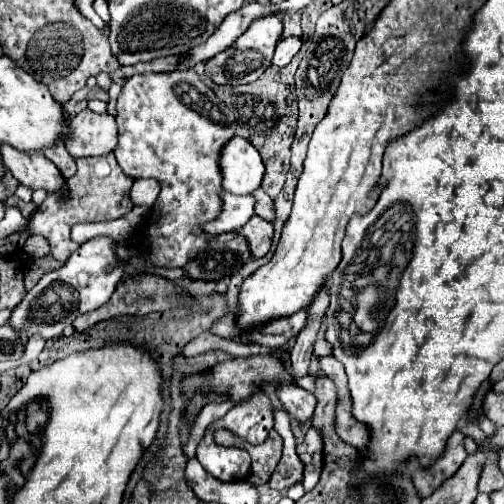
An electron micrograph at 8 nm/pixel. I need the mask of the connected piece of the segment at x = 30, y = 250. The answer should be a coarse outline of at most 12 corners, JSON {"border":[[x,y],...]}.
{"border":[[29,236],[23,250],[31,258],[47,256],[49,242],[43,236]]}

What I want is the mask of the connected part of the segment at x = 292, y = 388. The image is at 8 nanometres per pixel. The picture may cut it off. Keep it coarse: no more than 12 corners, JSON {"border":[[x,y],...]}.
{"border":[[279,384],[277,398],[299,422],[309,422],[315,396],[295,384]]}

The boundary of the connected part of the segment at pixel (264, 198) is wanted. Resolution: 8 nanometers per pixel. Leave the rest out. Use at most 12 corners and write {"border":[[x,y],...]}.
{"border":[[263,188],[253,192],[255,214],[267,222],[275,218],[273,200]]}

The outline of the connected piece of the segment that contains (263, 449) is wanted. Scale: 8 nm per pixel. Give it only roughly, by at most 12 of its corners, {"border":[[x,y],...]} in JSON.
{"border":[[269,434],[249,448],[253,466],[247,480],[259,486],[281,460],[283,440]]}

